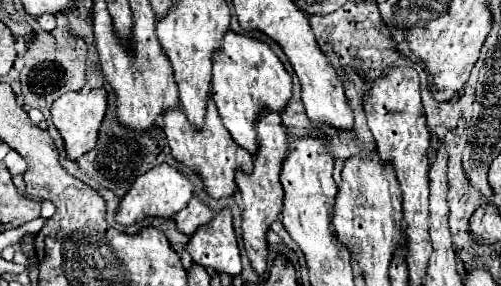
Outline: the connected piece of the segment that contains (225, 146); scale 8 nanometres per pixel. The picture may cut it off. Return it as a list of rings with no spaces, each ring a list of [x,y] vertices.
[[[209,99],[207,105],[207,115],[205,115],[205,129],[197,131],[189,125],[183,109],[169,109],[163,115],[163,131],[167,135],[169,147],[171,147],[171,155],[183,163],[185,167],[189,167],[195,175],[201,177],[205,193],[213,199],[221,199],[221,197],[231,197],[237,191],[237,183],[235,183],[235,173],[243,171],[243,173],[251,173],[253,169],[253,159],[249,153],[243,153],[243,149],[239,145],[235,145],[235,141],[231,139],[231,135],[227,133],[227,129],[223,129],[223,123],[219,119],[219,113],[215,109],[215,103]]]

